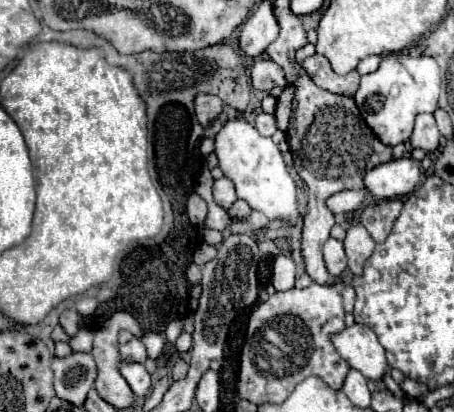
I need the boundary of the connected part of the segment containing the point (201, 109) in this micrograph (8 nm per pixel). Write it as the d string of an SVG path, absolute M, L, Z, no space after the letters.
M198 93L198 97L194 97L194 109L196 109L196 117L198 121L206 127L212 119L216 119L222 111L224 103L220 97L214 95L206 95L206 93Z

